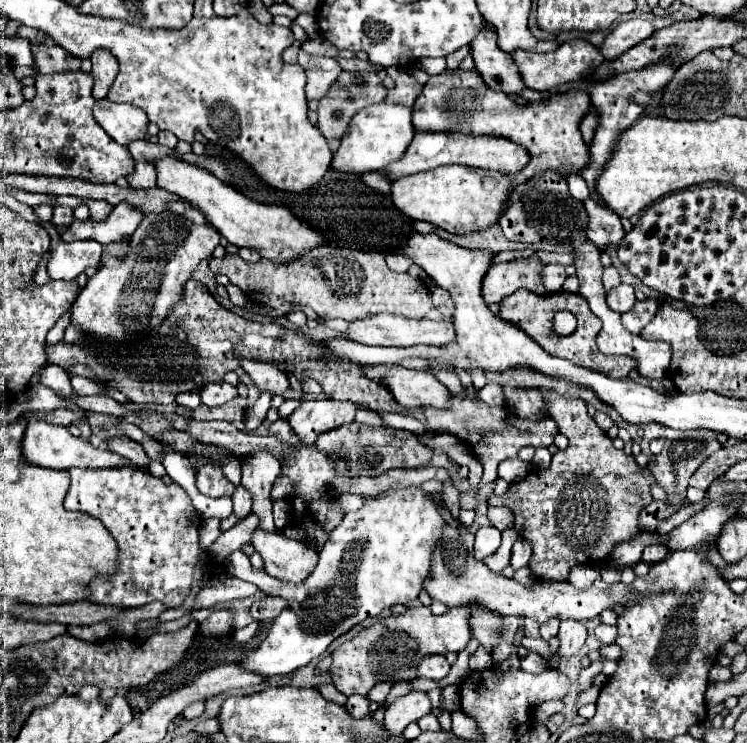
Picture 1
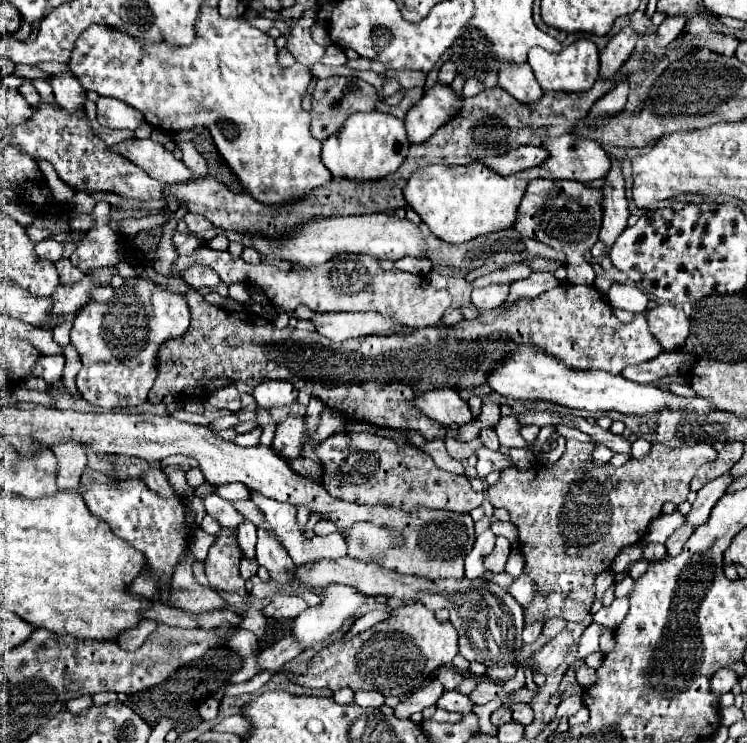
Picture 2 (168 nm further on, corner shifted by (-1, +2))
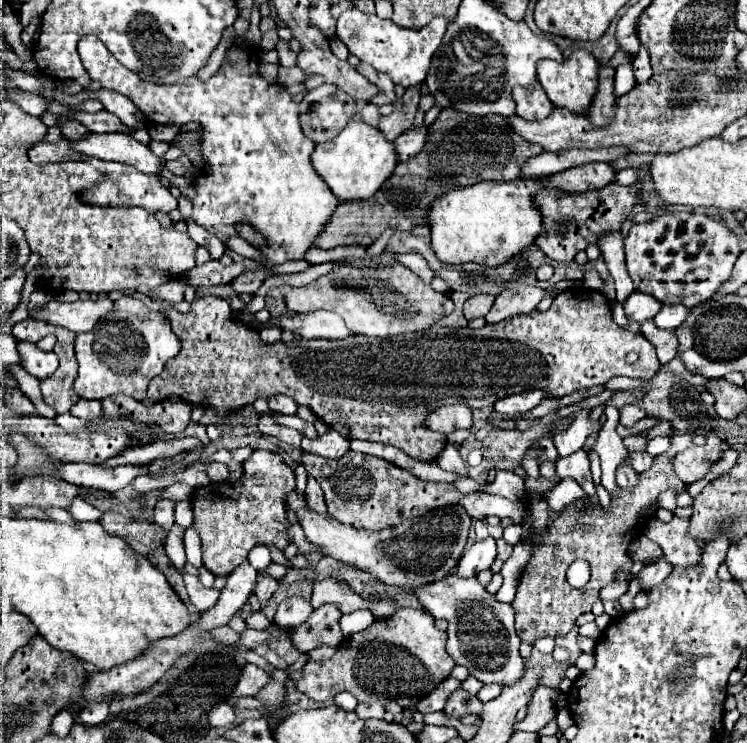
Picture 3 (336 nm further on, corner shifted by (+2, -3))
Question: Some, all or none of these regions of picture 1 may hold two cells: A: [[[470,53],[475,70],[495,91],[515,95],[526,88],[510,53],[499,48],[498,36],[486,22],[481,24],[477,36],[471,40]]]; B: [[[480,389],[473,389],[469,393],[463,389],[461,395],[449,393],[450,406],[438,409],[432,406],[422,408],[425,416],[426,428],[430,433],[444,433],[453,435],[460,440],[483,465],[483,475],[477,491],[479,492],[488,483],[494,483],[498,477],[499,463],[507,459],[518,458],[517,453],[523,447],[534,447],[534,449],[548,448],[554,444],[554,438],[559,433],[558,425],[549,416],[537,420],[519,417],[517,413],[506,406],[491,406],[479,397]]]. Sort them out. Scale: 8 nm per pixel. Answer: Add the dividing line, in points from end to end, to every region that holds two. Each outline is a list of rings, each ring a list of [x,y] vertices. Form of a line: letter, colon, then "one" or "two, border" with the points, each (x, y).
A: one
B: one

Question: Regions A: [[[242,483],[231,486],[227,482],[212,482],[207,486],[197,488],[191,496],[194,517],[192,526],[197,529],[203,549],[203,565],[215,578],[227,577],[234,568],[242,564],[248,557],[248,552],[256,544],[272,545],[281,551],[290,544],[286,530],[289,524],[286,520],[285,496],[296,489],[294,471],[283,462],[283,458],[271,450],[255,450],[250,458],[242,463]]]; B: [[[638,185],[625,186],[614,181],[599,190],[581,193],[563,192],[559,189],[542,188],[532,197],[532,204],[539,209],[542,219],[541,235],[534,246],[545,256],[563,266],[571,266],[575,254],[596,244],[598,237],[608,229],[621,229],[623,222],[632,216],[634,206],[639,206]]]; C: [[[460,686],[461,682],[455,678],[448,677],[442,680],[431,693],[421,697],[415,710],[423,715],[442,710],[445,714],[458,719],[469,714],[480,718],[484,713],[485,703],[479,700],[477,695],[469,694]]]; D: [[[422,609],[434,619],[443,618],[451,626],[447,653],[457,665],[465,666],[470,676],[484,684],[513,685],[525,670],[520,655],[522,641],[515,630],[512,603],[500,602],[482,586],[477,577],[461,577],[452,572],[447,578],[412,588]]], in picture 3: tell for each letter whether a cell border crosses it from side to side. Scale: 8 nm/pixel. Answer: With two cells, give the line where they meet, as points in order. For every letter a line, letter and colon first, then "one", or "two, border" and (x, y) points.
A: one
B: one
C: two, border (459, 687), (455, 688), (448, 695), (442, 710)
D: one

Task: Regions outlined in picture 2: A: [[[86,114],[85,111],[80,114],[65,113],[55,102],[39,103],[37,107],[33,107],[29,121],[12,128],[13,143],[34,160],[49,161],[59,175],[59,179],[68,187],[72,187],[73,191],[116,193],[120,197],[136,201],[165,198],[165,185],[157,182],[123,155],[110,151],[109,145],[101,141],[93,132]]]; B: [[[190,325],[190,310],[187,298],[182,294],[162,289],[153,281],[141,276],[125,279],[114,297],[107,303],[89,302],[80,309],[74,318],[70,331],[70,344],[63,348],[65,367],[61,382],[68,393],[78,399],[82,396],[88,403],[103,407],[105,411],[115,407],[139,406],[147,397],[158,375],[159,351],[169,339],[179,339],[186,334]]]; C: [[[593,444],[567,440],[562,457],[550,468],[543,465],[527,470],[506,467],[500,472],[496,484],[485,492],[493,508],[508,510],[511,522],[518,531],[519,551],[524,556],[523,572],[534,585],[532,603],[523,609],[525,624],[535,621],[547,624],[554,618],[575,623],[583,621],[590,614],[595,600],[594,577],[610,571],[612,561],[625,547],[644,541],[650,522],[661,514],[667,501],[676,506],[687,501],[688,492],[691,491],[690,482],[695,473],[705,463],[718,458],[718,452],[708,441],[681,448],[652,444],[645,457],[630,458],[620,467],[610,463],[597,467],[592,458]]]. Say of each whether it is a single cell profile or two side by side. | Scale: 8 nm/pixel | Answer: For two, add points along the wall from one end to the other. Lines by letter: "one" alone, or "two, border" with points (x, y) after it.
A: one
B: two, border (70, 344), (75, 348), (80, 361), (80, 368), (74, 382), (76, 390), (80, 395)
C: one

